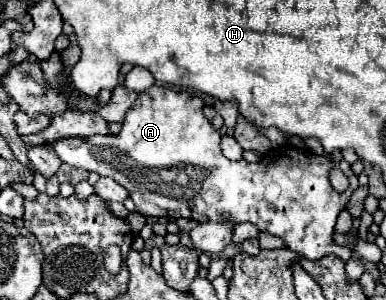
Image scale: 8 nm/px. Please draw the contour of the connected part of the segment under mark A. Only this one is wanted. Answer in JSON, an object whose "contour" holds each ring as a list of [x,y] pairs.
{"contour":[[[151,86],[149,90],[137,96],[137,102],[129,108],[119,134],[89,136],[89,138],[71,136],[69,140],[59,140],[57,144],[43,144],[43,148],[47,146],[53,148],[59,160],[73,168],[97,172],[99,176],[109,176],[117,180],[121,186],[129,190],[129,196],[137,204],[137,212],[143,216],[179,214],[181,218],[189,218],[197,222],[205,222],[205,220],[253,222],[259,226],[259,230],[283,238],[287,248],[291,248],[293,252],[297,252],[299,256],[307,260],[317,260],[327,254],[335,254],[347,262],[353,252],[345,246],[333,246],[333,228],[335,228],[339,210],[345,208],[351,194],[359,186],[357,176],[353,174],[351,166],[347,162],[343,164],[343,172],[349,178],[349,190],[339,194],[333,190],[329,182],[329,170],[337,168],[339,164],[323,156],[317,156],[317,154],[309,154],[309,156],[301,154],[292,146],[272,149],[255,164],[247,164],[244,159],[241,159],[241,162],[231,162],[221,152],[219,130],[215,130],[209,124],[201,108],[203,108],[203,100],[193,92],[173,90],[167,86]]]}

